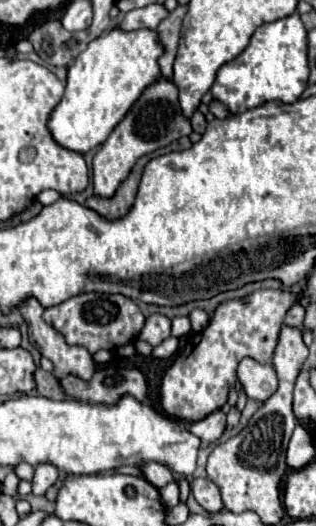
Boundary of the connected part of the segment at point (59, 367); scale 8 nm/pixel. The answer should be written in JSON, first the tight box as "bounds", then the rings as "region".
{"bounds":[19,299,95,381],"region":[[[29,299],[19,311],[29,325],[29,341],[39,347],[39,353],[43,357],[51,359],[53,377],[57,381],[65,379],[67,375],[91,381],[95,373],[95,361],[85,347],[67,345],[63,335],[43,321],[43,307],[35,299]]]}

